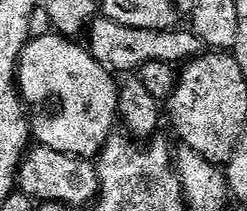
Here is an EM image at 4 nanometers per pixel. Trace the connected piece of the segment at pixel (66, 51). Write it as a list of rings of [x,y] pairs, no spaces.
[[[59,34],[50,36],[37,36],[29,39],[28,44],[24,47],[24,53],[20,56],[20,67],[18,69],[18,87],[20,95],[26,105],[26,111],[30,117],[30,132],[34,137],[37,145],[49,148],[50,150],[58,150],[62,154],[70,154],[72,156],[82,156],[85,158],[96,158],[99,156],[101,149],[107,142],[110,133],[113,131],[112,123],[117,123],[119,110],[119,92],[117,81],[114,79],[113,73],[104,65],[95,60],[91,51],[87,47],[81,46],[79,48],[76,42],[65,38]]]

